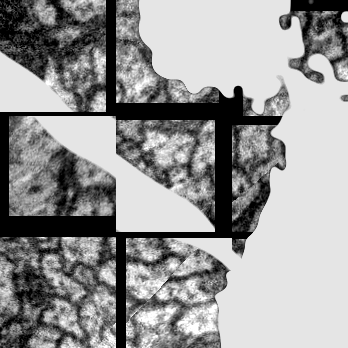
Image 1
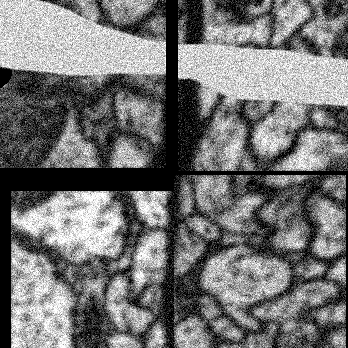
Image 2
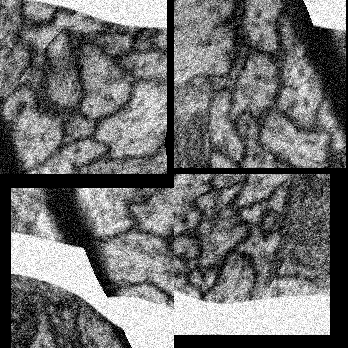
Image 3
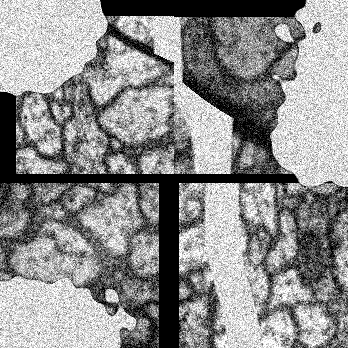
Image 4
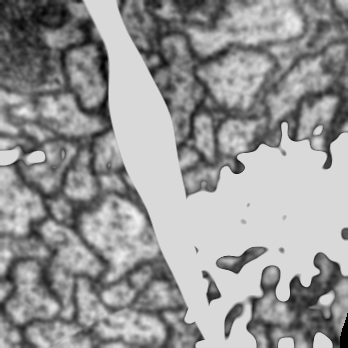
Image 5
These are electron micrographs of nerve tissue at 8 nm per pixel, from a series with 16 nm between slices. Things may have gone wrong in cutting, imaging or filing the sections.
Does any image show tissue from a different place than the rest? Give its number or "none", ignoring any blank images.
none

